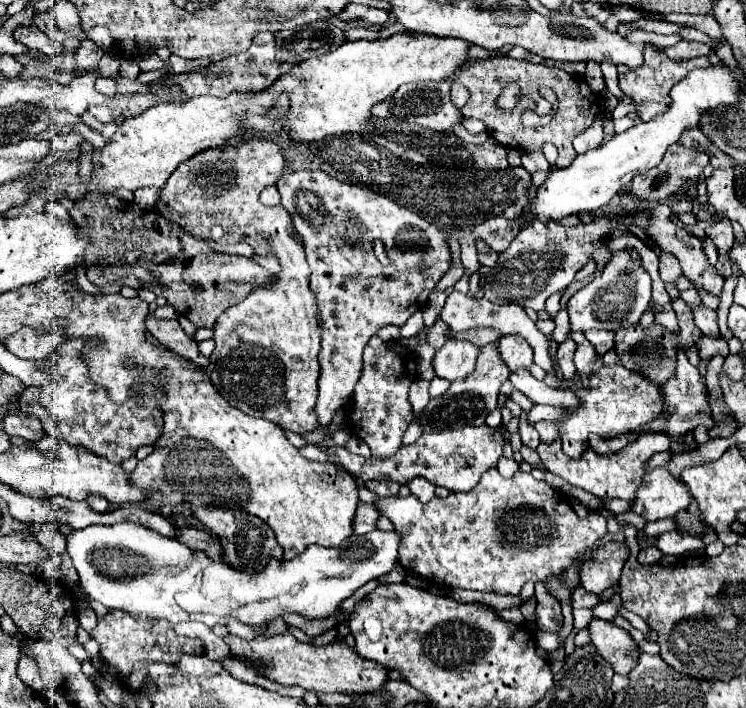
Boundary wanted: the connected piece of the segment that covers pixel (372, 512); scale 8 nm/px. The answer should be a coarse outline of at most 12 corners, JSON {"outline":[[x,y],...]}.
{"outline":[[358,503],[356,535],[376,529],[380,513],[370,503]]}

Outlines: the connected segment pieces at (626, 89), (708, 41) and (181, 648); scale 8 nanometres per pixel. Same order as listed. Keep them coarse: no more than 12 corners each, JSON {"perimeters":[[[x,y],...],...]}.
{"perimeters":[[[648,45],[644,65],[618,75],[634,101],[668,103],[670,87],[708,57],[672,61]],[[694,28],[680,29],[684,41],[704,43],[716,47],[716,39],[711,38]],[[112,611],[92,637],[120,681],[142,689],[144,661],[200,655],[162,619]]]}

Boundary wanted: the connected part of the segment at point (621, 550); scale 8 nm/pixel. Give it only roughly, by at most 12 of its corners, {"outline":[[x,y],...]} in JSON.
{"outline":[[608,543],[580,569],[580,587],[602,593],[620,581],[630,551]]}

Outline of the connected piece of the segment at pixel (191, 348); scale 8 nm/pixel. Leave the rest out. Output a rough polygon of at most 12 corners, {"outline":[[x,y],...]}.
{"outline":[[148,315],[146,327],[160,343],[200,367],[210,359],[180,323]]}

